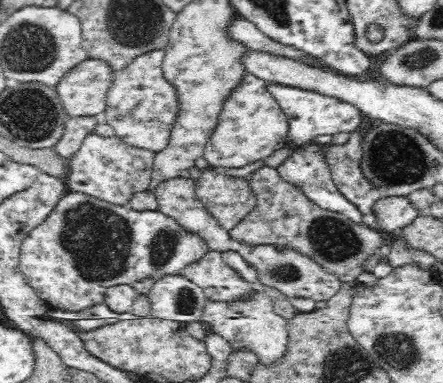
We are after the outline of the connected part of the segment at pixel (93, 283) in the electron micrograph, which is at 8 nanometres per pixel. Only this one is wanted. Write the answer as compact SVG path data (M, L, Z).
M67 190L47 220L23 240L19 269L24 281L44 301L45 308L83 311L105 302L111 311L124 314L131 311L132 301L138 296L132 286L135 282L142 279L158 280L167 274L181 274L207 251L208 245L203 238L193 232L187 233L175 219L159 211L134 211L128 206L109 203L87 193Z

